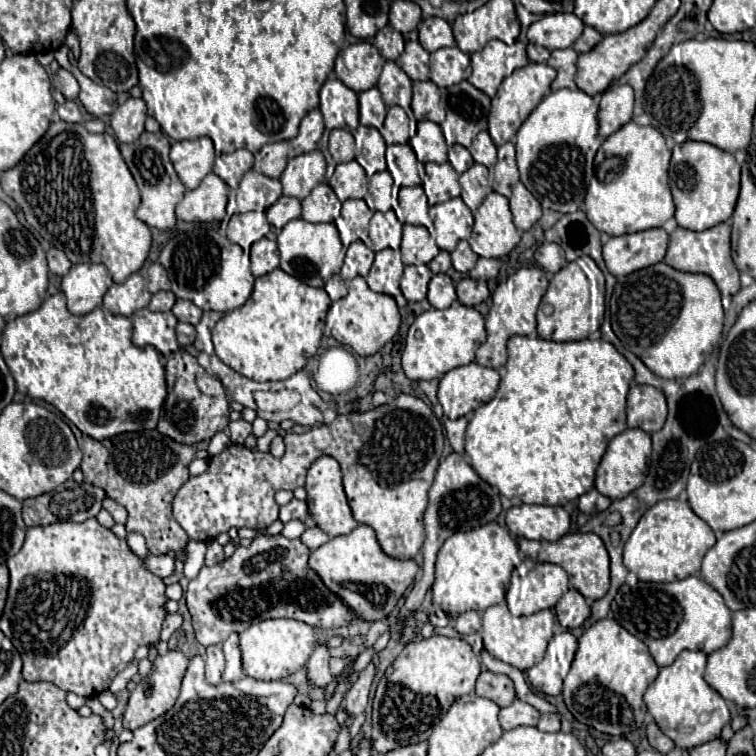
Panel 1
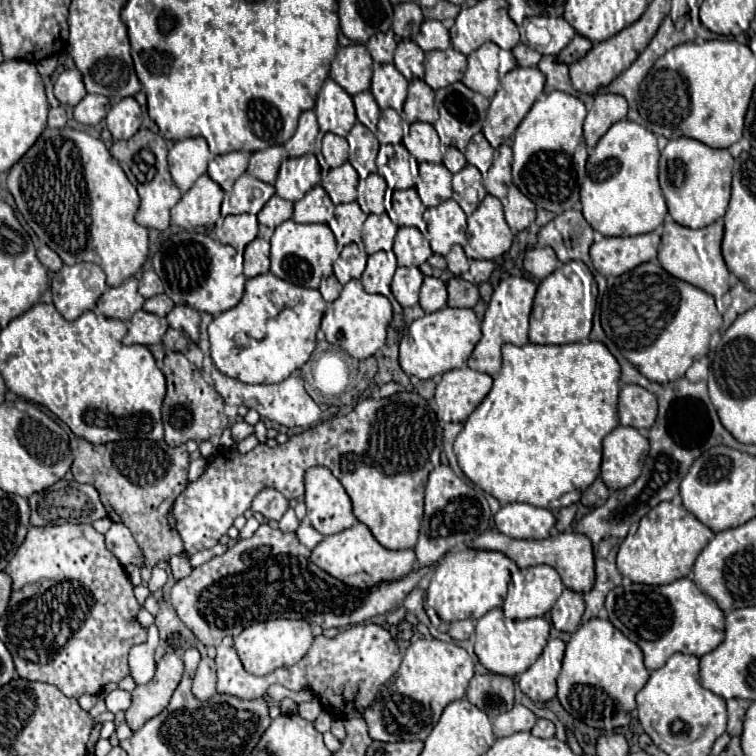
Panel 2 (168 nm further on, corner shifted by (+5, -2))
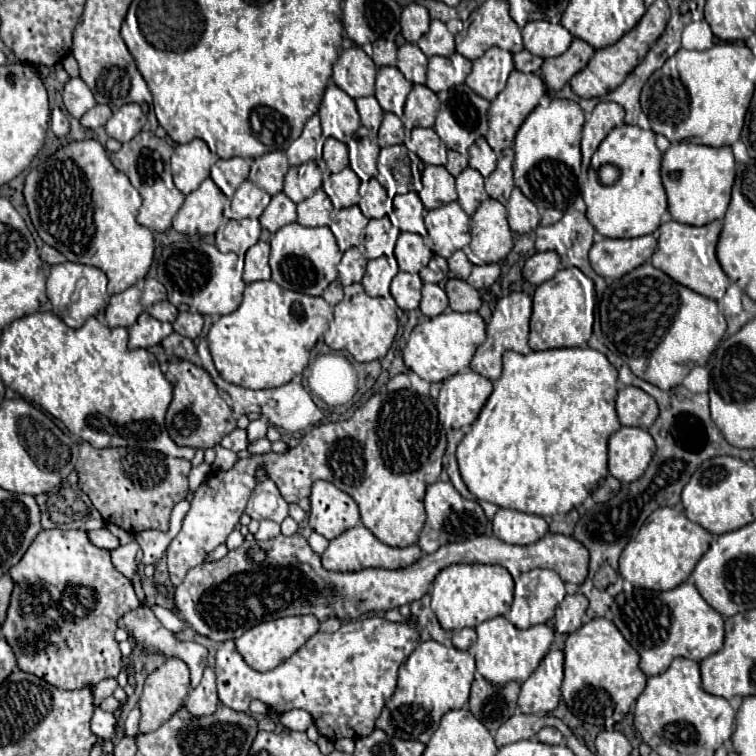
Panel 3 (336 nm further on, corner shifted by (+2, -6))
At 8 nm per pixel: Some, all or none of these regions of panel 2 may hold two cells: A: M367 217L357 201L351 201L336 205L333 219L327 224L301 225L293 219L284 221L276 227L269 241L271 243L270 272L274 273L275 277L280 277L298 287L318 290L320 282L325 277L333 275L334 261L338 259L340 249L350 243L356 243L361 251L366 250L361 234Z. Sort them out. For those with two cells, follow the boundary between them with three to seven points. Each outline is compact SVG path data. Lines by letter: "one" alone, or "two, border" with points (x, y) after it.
A: two, border (327, 223), (334, 236), (335, 244), (339, 249)

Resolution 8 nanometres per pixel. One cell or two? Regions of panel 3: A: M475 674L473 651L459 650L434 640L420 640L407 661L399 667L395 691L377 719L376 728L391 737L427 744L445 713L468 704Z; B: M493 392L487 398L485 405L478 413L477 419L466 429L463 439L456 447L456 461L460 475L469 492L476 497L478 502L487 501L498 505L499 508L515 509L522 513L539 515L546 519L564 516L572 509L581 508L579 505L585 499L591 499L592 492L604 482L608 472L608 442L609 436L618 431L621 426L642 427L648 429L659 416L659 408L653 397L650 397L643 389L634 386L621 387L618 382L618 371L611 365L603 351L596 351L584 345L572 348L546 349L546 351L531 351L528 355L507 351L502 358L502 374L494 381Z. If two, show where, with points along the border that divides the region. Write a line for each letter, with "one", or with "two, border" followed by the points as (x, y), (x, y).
A: one
B: two, border (620, 386), (617, 389), (614, 404), (618, 421), (622, 425)

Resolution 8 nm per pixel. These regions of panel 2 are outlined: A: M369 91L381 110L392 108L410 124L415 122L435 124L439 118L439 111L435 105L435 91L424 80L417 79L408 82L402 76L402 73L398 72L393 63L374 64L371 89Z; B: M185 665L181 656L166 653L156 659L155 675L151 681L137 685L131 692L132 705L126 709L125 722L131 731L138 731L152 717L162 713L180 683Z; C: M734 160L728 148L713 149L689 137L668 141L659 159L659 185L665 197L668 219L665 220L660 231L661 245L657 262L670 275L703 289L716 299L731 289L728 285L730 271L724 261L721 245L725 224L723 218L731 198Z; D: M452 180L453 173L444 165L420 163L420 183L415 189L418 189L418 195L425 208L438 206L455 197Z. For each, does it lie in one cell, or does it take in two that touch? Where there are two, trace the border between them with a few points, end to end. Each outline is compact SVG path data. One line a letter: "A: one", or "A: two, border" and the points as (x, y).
A: two, border (409, 82), (406, 89), (406, 98), (402, 105), (402, 114)
B: one
C: two, border (722, 218), (720, 217), (710, 224), (699, 228), (689, 228), (670, 218), (668, 219)
D: one

